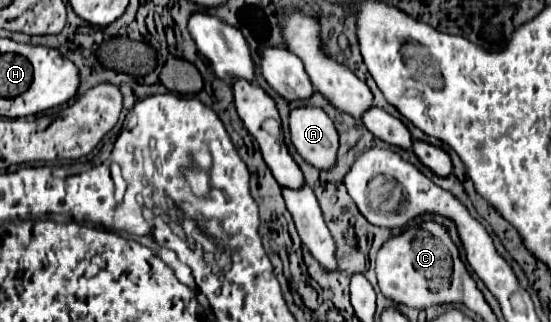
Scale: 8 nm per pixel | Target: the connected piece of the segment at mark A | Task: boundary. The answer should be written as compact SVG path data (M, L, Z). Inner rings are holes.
M296 107L290 111L290 139L304 161L318 169L330 169L336 161L338 133L332 119L320 107Z

